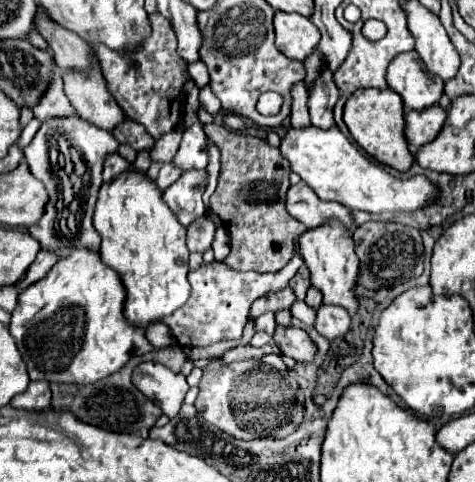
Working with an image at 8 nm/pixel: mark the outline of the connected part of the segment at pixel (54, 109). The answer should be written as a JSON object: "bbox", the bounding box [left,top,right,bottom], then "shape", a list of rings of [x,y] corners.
{"bbox":[33,68,75,122],"shape":[[[57,68],[57,82],[53,82],[51,94],[45,94],[45,98],[41,100],[41,106],[37,106],[37,110],[33,114],[35,114],[35,118],[39,122],[45,122],[49,118],[67,118],[67,116],[75,114],[75,108],[65,98],[63,82],[61,82],[61,70],[59,68]]]}

